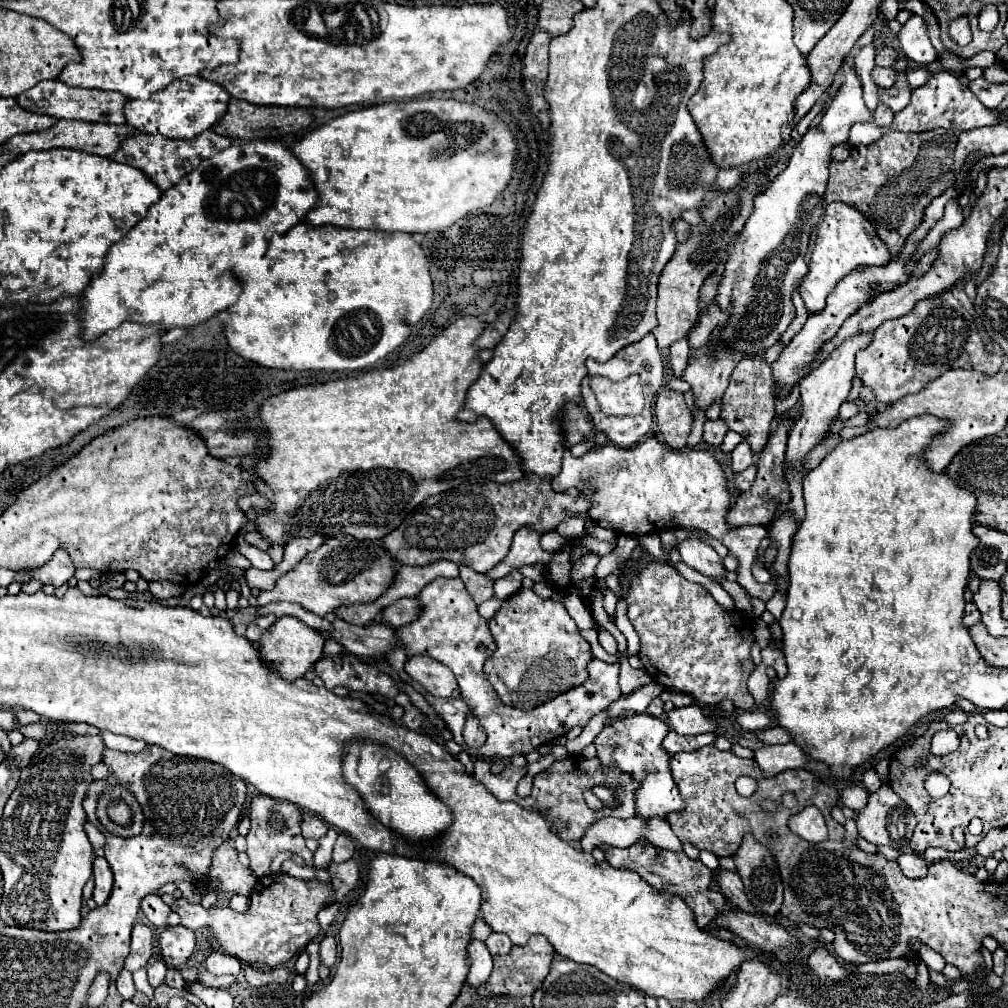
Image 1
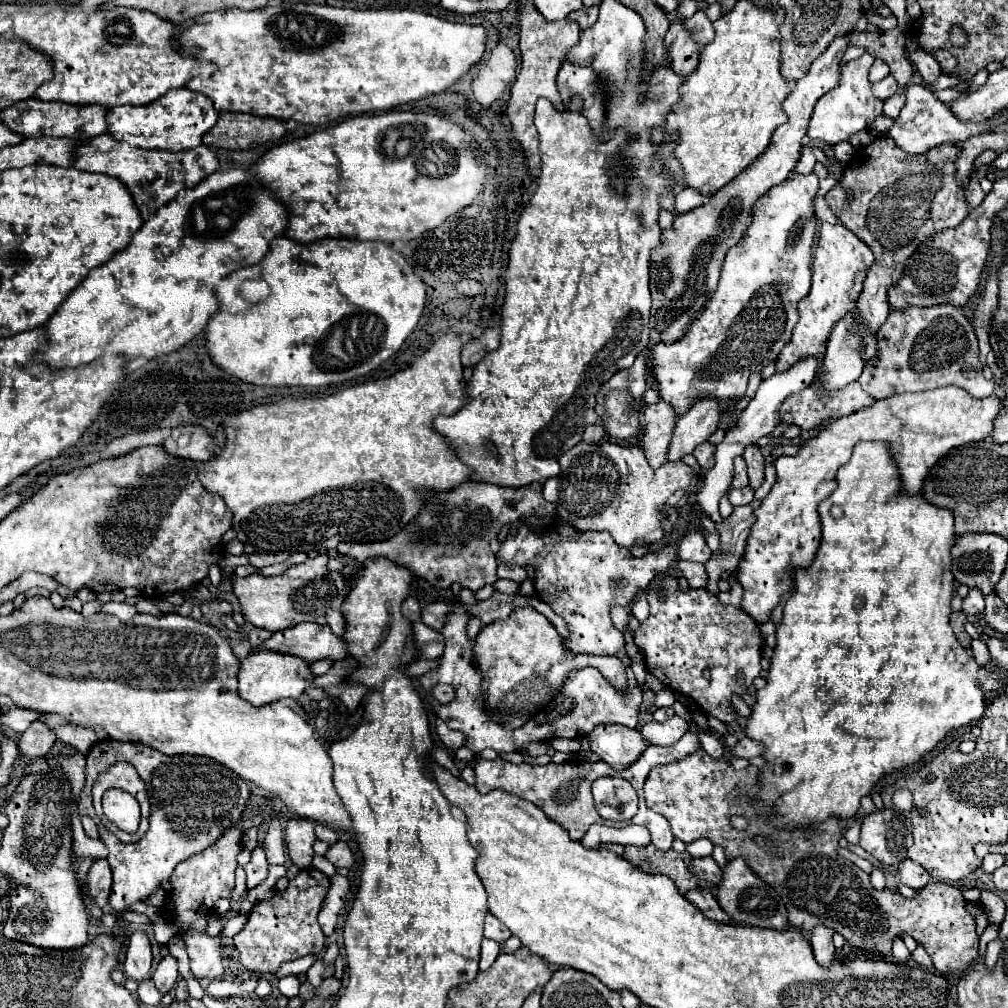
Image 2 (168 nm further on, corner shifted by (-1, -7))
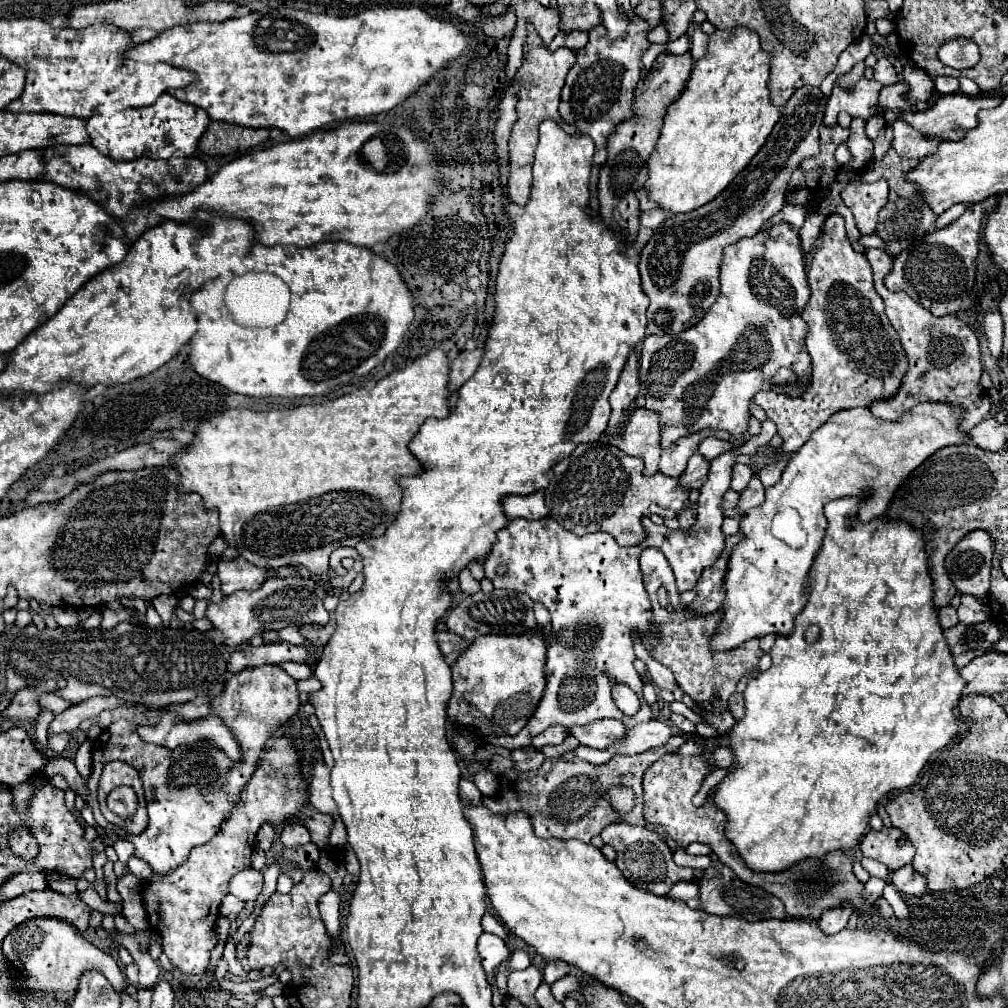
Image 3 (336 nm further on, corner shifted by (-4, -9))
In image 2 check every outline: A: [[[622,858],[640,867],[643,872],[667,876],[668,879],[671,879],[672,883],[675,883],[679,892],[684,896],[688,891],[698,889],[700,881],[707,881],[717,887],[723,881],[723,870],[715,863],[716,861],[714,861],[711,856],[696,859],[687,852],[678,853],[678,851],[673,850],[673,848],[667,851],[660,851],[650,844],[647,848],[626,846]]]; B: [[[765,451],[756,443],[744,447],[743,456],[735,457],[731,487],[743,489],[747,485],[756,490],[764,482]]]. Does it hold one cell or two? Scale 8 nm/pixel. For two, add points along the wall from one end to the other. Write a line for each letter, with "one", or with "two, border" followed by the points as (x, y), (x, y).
A: two, border (694, 858), (690, 862), (689, 867), (701, 880)
B: two, border (743, 456), (747, 470), (749, 484)

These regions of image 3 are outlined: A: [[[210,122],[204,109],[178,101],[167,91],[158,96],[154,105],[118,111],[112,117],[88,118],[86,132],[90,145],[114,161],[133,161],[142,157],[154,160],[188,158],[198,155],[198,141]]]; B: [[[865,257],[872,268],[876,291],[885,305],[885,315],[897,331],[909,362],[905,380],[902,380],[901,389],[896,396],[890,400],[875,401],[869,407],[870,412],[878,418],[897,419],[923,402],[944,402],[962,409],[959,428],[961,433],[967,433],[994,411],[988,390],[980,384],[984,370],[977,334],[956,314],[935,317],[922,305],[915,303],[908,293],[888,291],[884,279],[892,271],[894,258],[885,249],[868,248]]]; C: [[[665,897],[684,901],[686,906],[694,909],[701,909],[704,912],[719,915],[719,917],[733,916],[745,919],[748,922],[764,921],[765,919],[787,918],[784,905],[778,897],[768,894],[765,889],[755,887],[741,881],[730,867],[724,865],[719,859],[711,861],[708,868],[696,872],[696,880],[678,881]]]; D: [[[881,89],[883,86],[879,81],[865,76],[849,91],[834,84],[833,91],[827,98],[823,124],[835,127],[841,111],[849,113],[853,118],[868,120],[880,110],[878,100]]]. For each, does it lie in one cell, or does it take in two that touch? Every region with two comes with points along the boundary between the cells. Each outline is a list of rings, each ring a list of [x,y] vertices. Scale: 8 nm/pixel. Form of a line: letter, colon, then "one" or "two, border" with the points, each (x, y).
A: one
B: one
C: two, border (696, 880), (698, 894), (701, 908)
D: one

